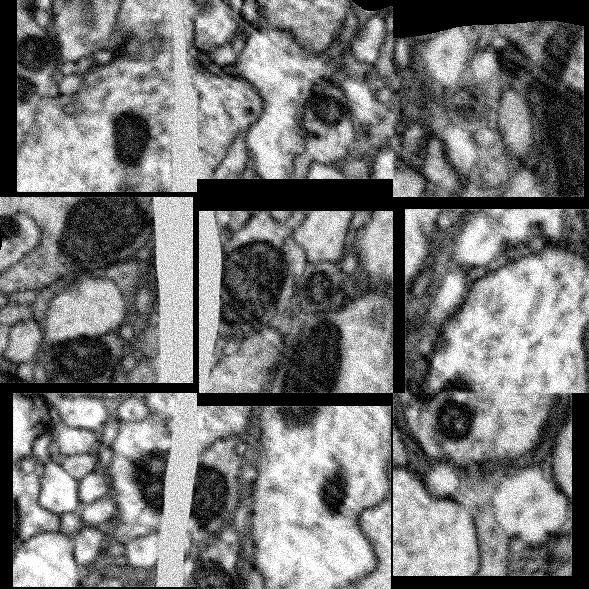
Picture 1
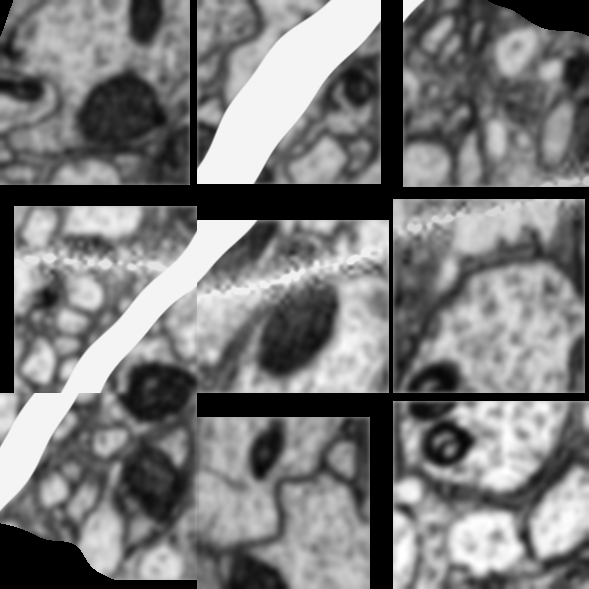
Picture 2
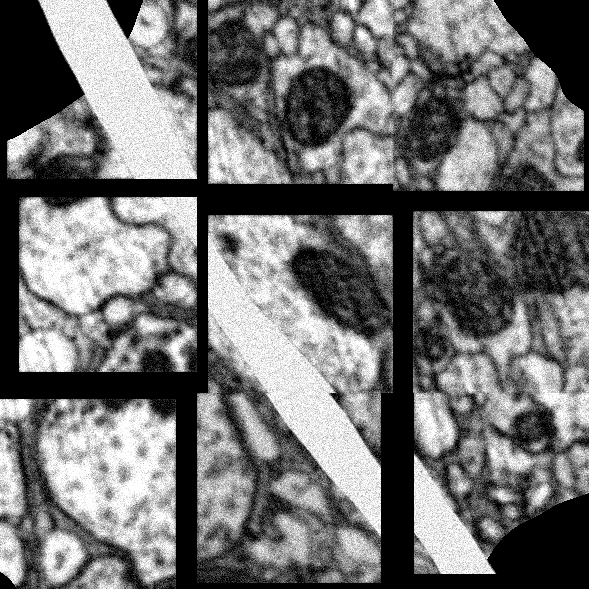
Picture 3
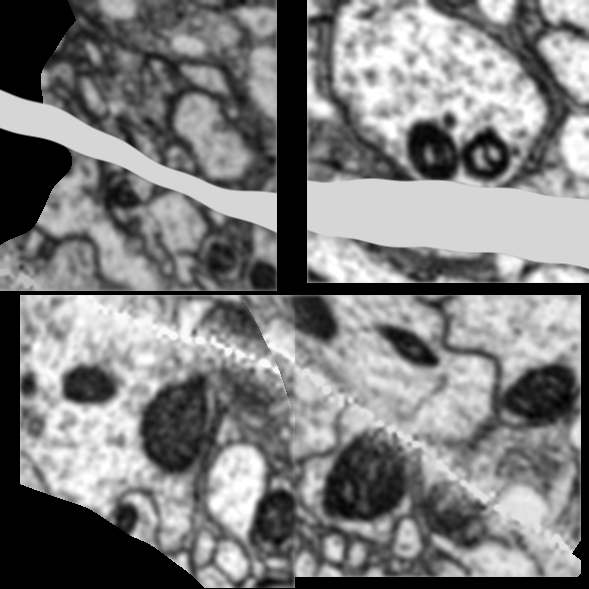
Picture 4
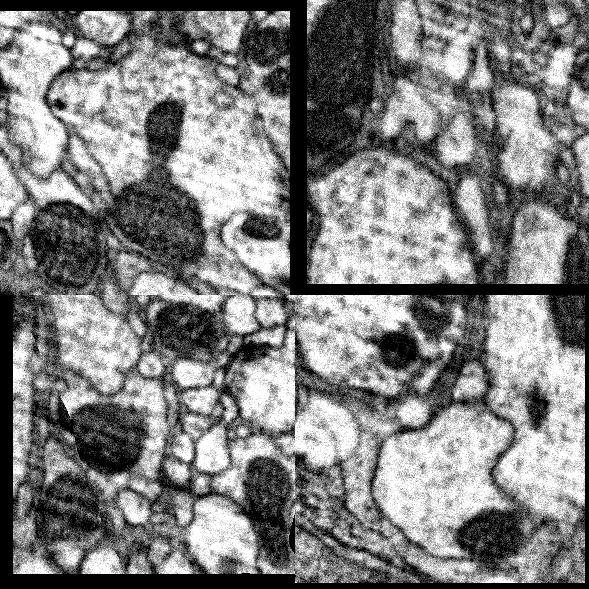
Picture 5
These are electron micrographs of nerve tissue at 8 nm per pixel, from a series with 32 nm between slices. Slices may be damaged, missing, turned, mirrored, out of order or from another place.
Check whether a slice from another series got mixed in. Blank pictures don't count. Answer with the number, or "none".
none

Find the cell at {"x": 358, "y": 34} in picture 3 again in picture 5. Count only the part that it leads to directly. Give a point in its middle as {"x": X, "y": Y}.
{"x": 183, "y": 447}

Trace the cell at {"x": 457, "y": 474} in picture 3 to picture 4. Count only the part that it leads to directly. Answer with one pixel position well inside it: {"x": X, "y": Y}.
{"x": 161, "y": 68}

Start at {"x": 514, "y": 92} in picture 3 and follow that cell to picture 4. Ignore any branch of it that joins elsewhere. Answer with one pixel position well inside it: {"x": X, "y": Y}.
{"x": 205, "y": 543}

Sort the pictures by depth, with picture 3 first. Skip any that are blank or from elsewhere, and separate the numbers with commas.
3, 5, 1, 2, 4

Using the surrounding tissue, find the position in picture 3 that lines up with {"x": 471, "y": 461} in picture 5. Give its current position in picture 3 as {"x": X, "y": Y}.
{"x": 117, "y": 241}

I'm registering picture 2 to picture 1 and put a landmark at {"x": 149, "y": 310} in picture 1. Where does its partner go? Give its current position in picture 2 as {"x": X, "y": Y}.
{"x": 165, "y": 230}

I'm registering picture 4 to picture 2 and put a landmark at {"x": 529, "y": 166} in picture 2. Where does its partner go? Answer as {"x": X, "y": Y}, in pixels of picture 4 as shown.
{"x": 221, "y": 23}

